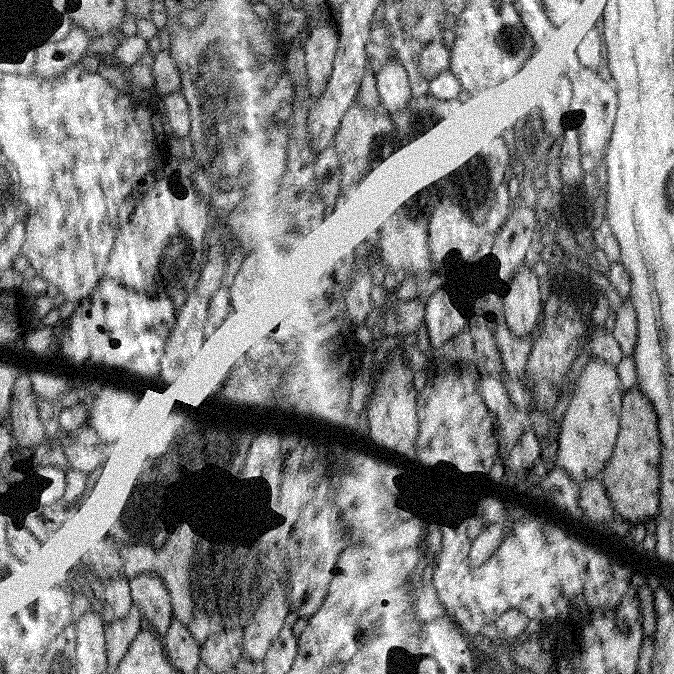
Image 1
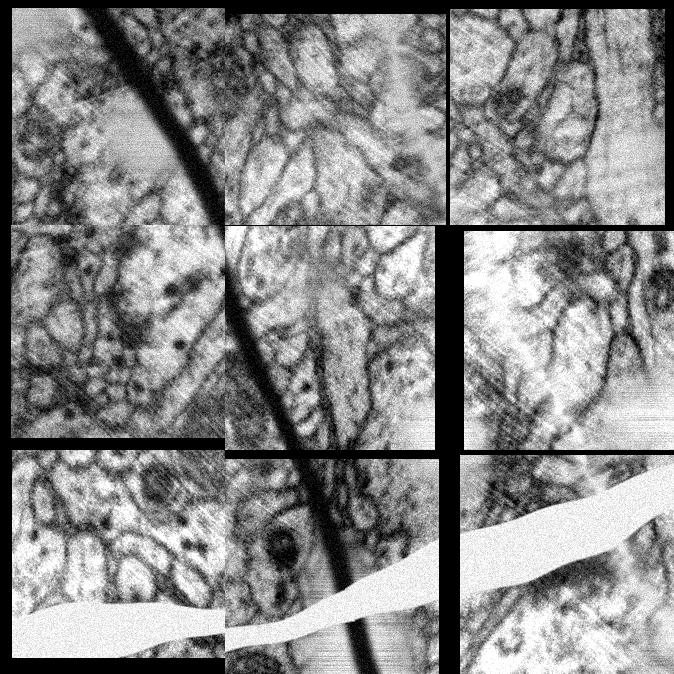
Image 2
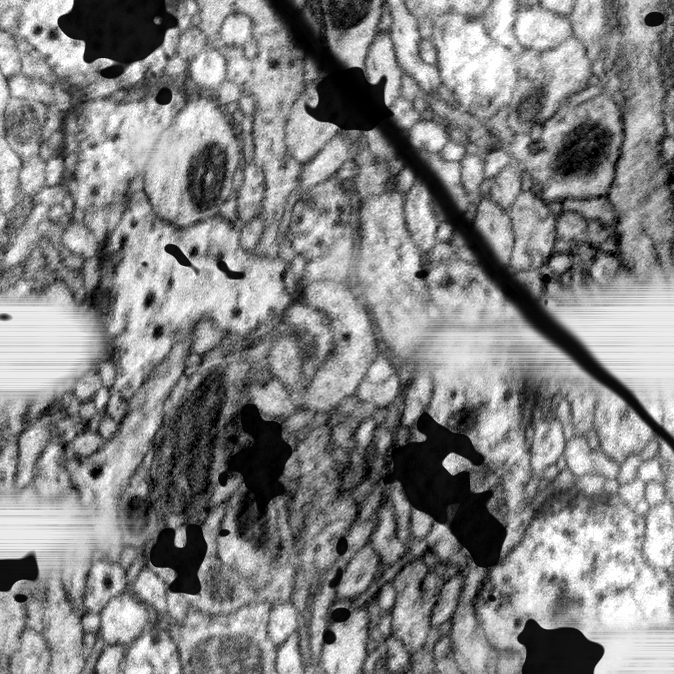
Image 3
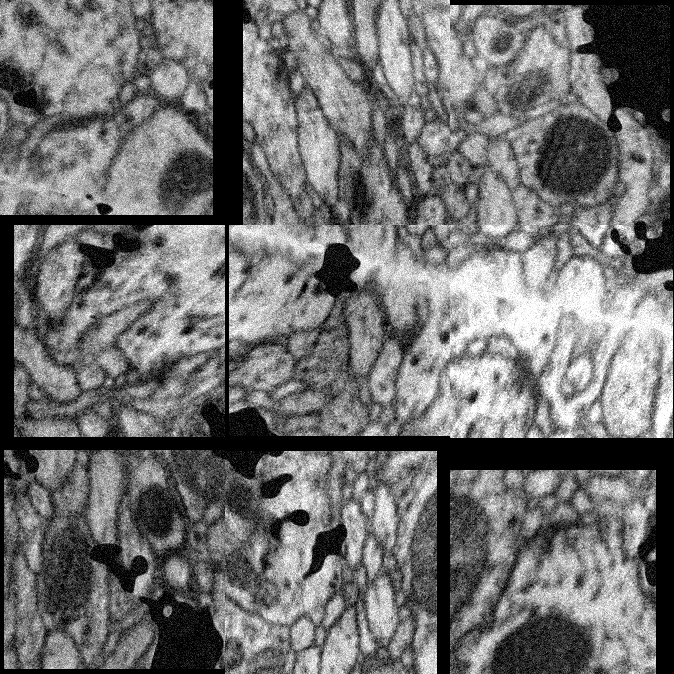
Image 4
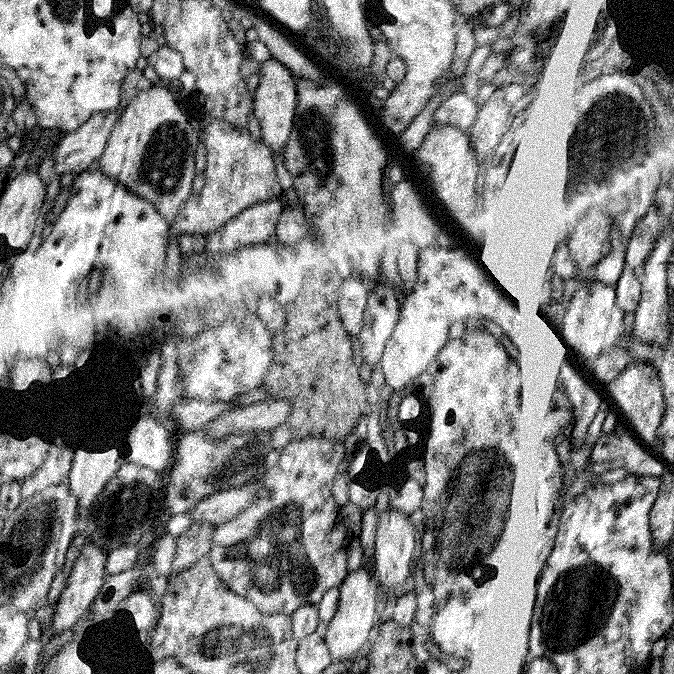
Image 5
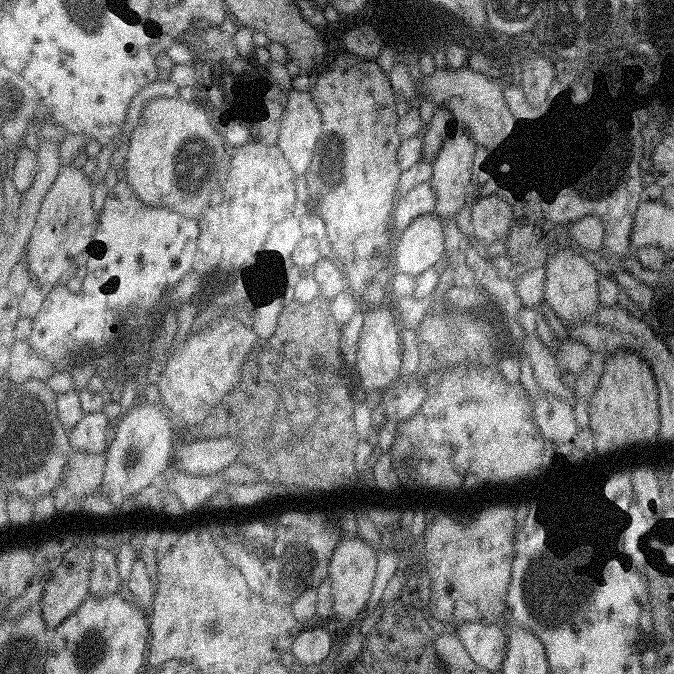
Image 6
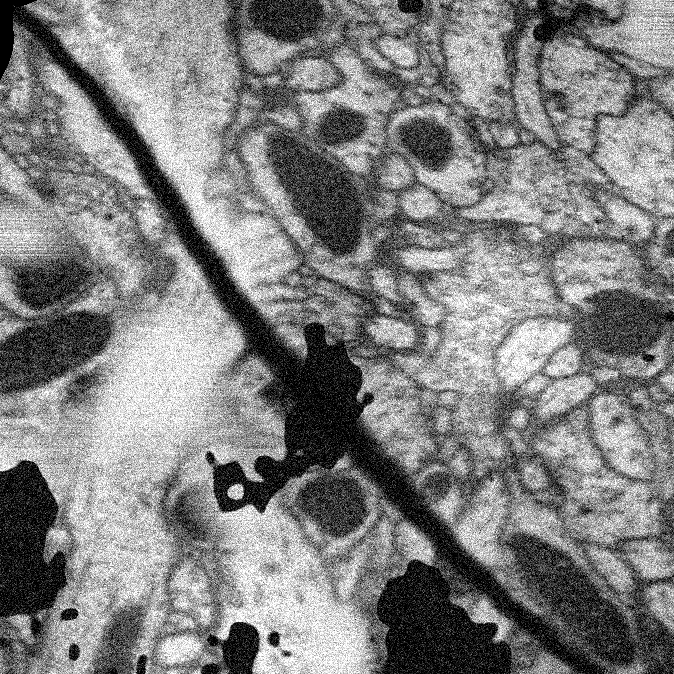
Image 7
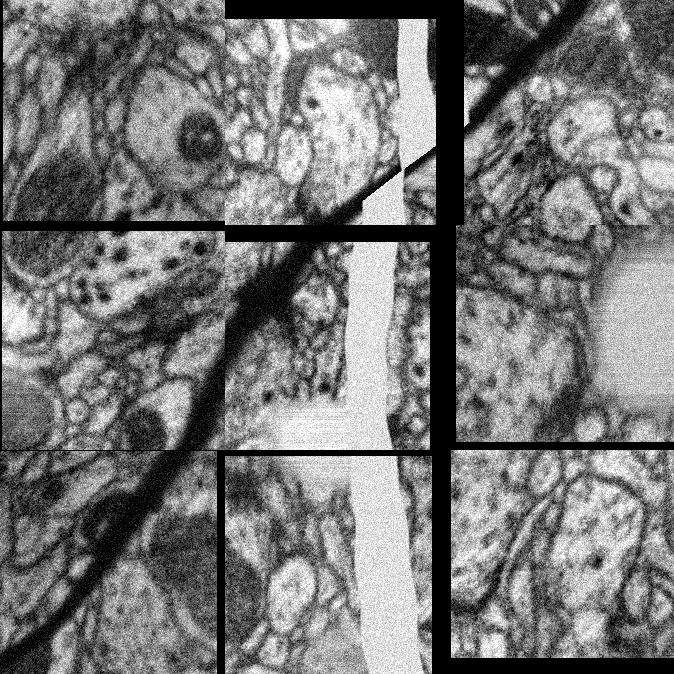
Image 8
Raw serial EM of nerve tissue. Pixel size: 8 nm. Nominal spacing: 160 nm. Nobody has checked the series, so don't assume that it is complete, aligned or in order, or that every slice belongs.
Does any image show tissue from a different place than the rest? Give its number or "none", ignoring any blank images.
7

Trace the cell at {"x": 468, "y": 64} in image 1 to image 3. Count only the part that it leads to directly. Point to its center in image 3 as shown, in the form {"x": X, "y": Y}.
{"x": 481, "y": 73}

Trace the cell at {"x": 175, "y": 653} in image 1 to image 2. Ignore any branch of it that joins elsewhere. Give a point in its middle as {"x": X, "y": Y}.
{"x": 187, "y": 581}

